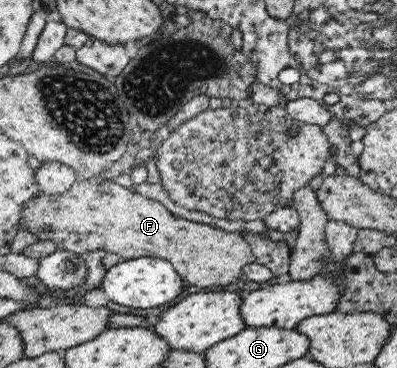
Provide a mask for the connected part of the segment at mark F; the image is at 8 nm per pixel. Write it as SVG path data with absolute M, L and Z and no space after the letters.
M91 179L78 180L68 192L61 195L47 195L41 193L39 197L27 200L21 210L22 228L30 228L39 239L51 240L60 248L67 251L91 253L96 250L106 250L117 254L122 260L137 259L149 256L168 260L173 264L176 272L188 286L208 288L208 286L226 286L232 284L242 276L245 266L258 263L256 255L245 239L245 233L240 231L227 232L204 223L196 223L170 213L160 201L136 193L114 183Z

